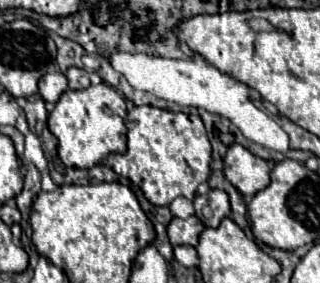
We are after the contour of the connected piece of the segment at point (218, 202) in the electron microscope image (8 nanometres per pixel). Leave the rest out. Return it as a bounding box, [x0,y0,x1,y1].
[195,189,231,227]

